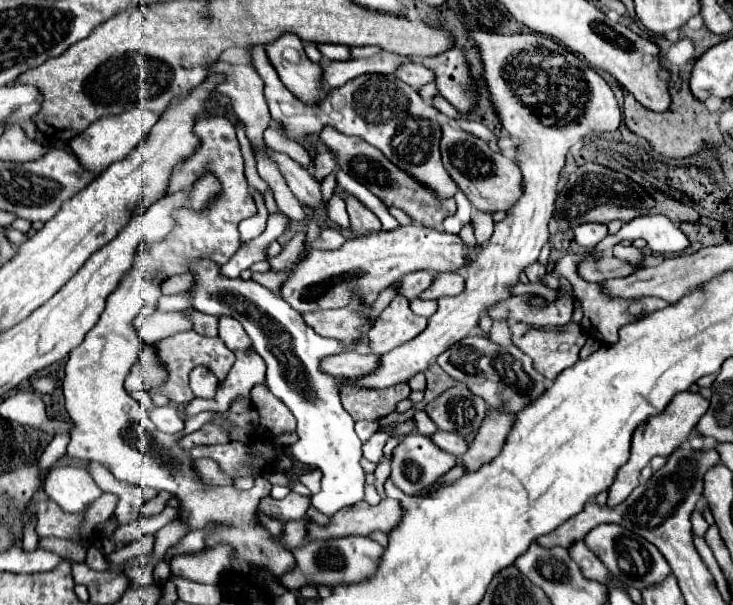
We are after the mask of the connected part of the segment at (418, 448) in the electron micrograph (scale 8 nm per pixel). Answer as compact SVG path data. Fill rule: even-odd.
M408 434L400 440L400 444L394 448L394 454L392 454L392 482L408 496L414 496L418 494L422 488L434 484L442 474L446 474L452 466L456 464L456 456L440 450L440 448L434 448L434 444L430 442L428 436L422 436L422 434Z

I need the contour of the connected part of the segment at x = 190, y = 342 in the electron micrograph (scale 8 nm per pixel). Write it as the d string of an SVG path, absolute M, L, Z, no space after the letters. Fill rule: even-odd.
M194 330L188 332L180 332L168 340L160 340L160 344L156 344L156 352L162 358L162 362L168 366L168 382L158 390L162 394L166 394L170 400L178 402L178 404L188 404L194 394L188 386L188 374L192 368L196 366L206 366L210 368L220 380L224 380L224 376L230 372L232 364L234 364L234 352L226 348L226 344L220 338L206 338L196 334Z

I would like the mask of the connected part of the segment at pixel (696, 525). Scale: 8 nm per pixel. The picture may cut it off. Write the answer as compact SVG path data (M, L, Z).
M698 504L696 510L694 510L694 514L692 514L692 531L696 536L704 538L704 534L706 534L708 528L710 528L710 524L704 518L704 506Z

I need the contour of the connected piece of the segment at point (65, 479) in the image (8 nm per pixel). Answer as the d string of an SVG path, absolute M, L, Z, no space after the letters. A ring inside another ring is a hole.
M72 466L52 468L46 476L44 492L66 512L82 512L86 510L86 504L92 504L104 494L92 480L88 468Z

